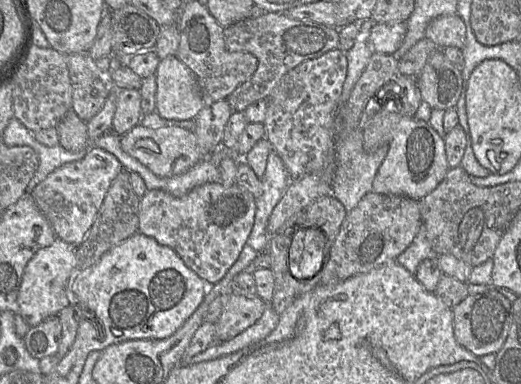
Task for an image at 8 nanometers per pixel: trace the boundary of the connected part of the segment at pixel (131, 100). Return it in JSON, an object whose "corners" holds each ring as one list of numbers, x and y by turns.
{"corners":[[116,89,116,110,112,131,124,135,139,125,145,115,141,112,141,96,138,89]]}

